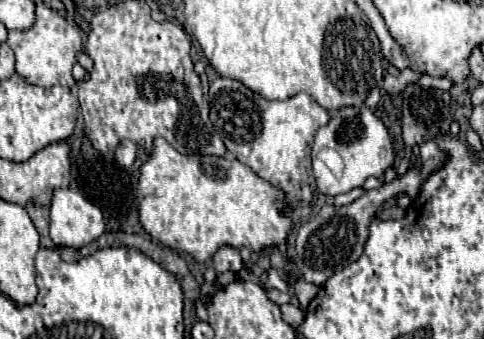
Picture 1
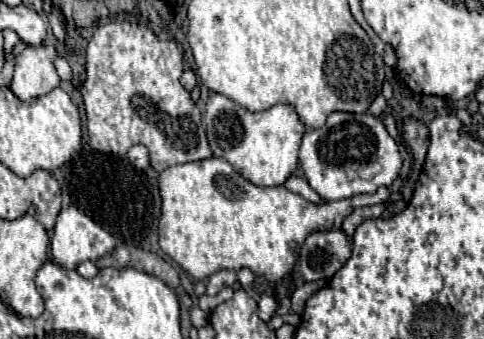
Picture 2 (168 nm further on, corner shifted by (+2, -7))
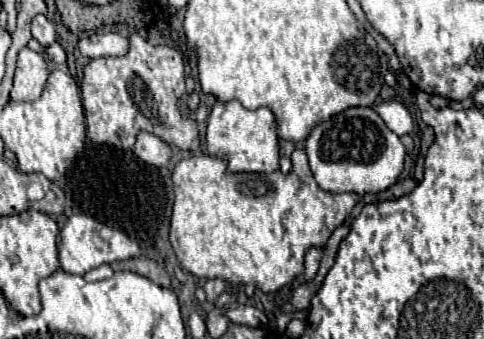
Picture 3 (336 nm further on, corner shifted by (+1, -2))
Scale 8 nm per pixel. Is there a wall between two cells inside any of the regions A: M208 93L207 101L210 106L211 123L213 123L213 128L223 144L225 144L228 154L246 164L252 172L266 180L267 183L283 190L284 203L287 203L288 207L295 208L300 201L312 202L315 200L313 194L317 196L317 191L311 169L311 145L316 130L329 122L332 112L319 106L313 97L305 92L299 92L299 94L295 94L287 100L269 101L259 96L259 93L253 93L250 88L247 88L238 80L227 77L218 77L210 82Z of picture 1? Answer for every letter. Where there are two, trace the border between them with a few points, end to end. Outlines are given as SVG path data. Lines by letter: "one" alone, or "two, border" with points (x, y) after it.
A: one

